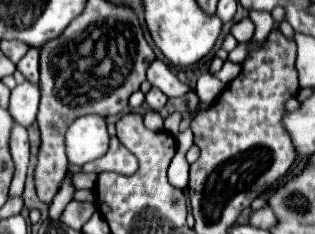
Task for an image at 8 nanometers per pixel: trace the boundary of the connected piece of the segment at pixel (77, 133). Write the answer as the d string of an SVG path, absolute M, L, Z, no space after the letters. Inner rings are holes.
M87 114L77 118L65 136L69 162L83 166L91 160L101 158L109 148L109 132L103 116Z

